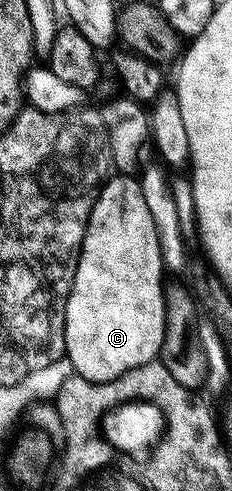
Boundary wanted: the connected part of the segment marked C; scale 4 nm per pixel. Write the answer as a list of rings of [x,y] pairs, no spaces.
[[[114,174],[103,186],[82,243],[74,286],[66,298],[66,353],[75,373],[92,382],[108,382],[136,366],[155,363],[166,341],[166,293],[156,222],[144,202],[141,183],[130,174]]]

